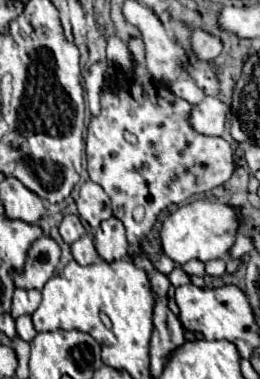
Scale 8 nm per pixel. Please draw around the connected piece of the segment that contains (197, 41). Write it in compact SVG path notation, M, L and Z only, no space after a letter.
M197 29L191 37L191 51L199 61L213 61L221 53L221 41L219 37Z

